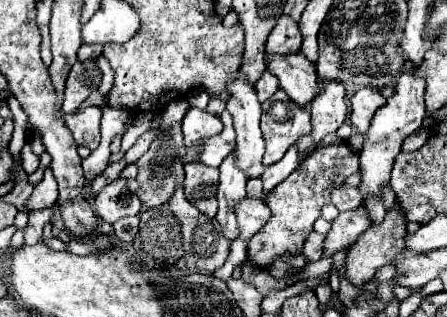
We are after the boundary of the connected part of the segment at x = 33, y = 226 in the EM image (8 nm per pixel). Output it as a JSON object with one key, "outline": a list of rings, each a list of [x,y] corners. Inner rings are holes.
{"outline":[[[57,205],[51,207],[51,211],[33,211],[33,215],[29,215],[29,223],[25,227],[25,239],[23,239],[25,245],[35,245],[39,241],[39,237],[43,235],[43,225],[51,221],[55,209]]]}

